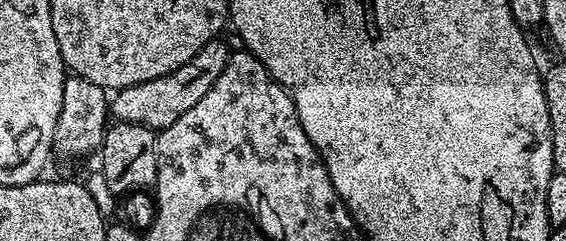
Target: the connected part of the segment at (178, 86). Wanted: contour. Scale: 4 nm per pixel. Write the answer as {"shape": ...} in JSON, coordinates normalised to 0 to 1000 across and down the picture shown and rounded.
{"shape":[[[383,158],[364,174],[336,257],[314,274],[314,290],[300,290],[300,307],[286,307],[286,324],[265,324],[265,340],[244,340],[244,357],[223,357],[210,369],[196,402],[194,465],[207,502],[221,498],[231,515],[256,515],[260,531],[281,539],[300,523],[300,506],[314,506],[329,456],[336,456],[364,394],[364,373],[385,340],[385,307],[399,290],[399,257],[406,199]]]}

